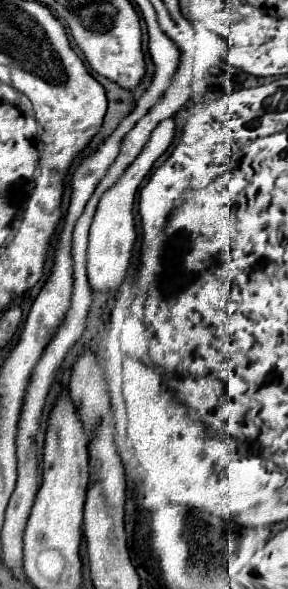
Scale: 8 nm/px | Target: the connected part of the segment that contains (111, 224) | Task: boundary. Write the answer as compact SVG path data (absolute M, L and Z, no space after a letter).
M165 119L157 125L157 129L151 133L145 149L139 153L139 157L129 165L129 169L123 173L123 177L101 197L97 213L93 217L93 225L89 231L89 253L87 253L87 275L89 283L95 291L117 291L125 279L125 273L129 269L131 257L133 257L133 245L137 241L135 231L135 219L133 219L133 199L141 185L141 181L151 171L153 163L167 151L167 147L173 143L175 137L175 121Z

